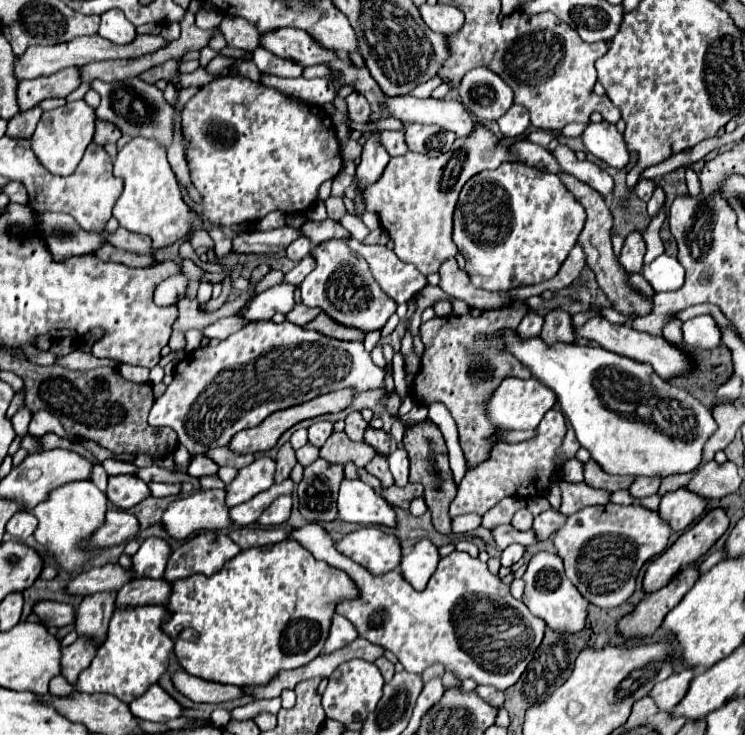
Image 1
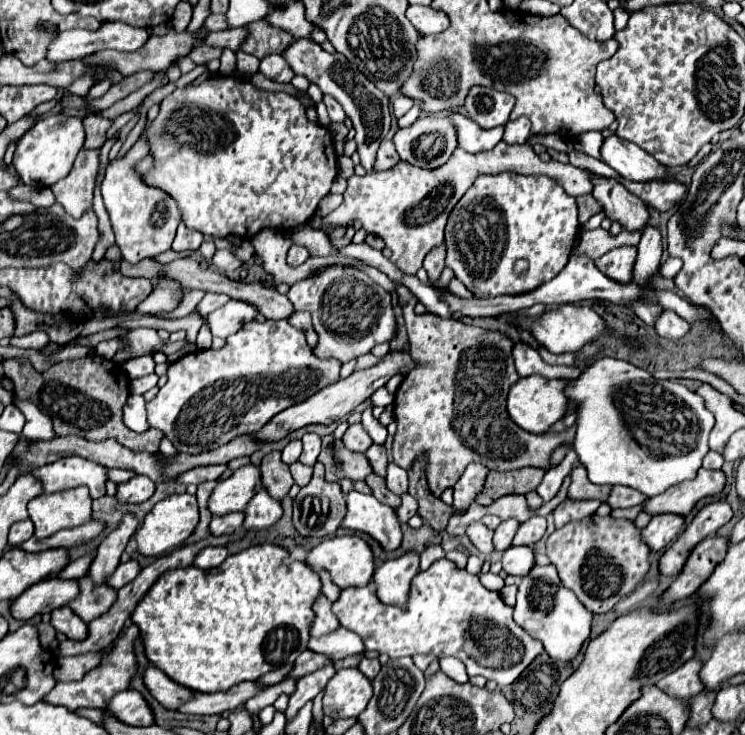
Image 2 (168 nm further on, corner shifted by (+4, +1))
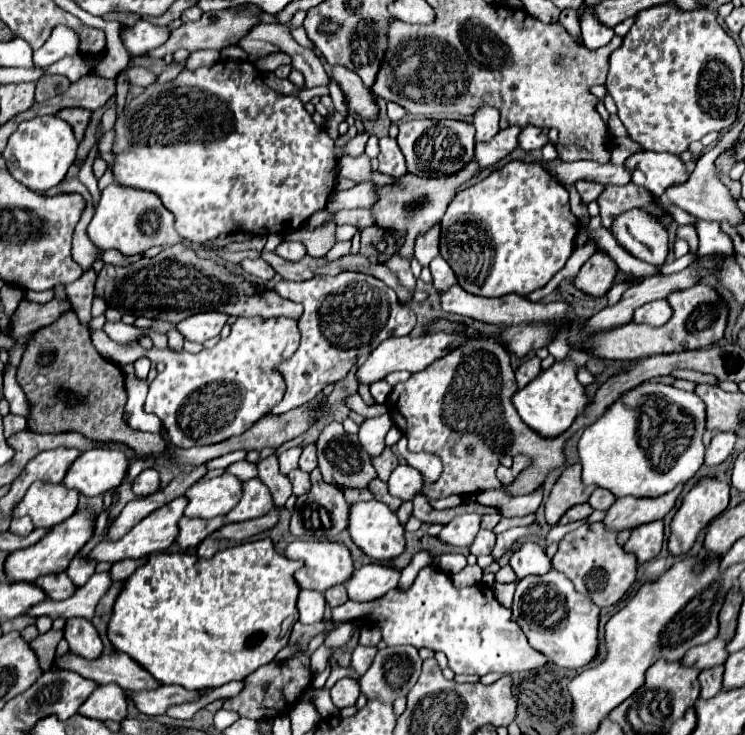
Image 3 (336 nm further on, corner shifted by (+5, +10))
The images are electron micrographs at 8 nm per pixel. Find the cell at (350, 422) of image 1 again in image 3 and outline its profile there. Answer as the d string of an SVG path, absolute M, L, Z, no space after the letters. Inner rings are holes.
M388 414L368 418L364 424L360 424L360 432L358 432L362 448L370 456L380 456L380 452L384 452L384 448L386 448L384 438L390 428L392 428L392 418Z

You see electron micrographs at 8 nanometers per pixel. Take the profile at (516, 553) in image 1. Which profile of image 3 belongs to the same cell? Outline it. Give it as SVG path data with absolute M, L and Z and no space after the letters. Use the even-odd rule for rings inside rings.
M526 542L518 552L514 552L510 558L510 566L518 576L512 604L512 618L520 624L532 648L548 656L548 660L560 668L576 670L588 666L598 654L600 608L592 604L592 600L580 596L574 590L574 584L564 574L550 570L552 562L546 556L546 550L534 542ZM534 574L544 574L544 576L534 576Z

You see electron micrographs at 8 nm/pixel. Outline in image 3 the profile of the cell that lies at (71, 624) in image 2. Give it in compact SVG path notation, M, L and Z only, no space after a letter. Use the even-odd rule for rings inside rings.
M84 618L68 620L68 624L64 628L64 638L70 644L70 652L78 654L86 660L92 660L102 654L100 636L90 620L84 620Z

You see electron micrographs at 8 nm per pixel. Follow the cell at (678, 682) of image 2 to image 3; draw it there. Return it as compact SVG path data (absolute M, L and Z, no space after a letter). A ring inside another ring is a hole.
M714 638L706 644L694 646L686 652L682 662L686 666L694 666L694 668L700 668L700 670L712 668L716 664L724 664L726 658L728 658L728 652L724 652L724 644L726 644L724 638Z

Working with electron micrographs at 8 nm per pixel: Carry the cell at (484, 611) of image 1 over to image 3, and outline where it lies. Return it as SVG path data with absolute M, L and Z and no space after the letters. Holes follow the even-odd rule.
M422 568L418 572L416 582L406 590L390 590L386 596L380 600L368 602L368 604L356 604L356 602L346 602L338 608L332 608L332 616L354 616L354 618L334 618L334 620L358 620L368 616L372 624L378 624L382 630L382 640L388 646L402 646L410 644L414 648L428 648L434 652L444 652L448 658L448 668L454 674L478 674L484 676L488 672L502 672L502 674L512 674L512 672L534 672L548 664L548 658L542 656L538 650L534 650L528 644L528 638L520 630L516 622L512 622L512 612L508 608L502 608L498 600L494 598L494 592L490 586L478 584L478 586L468 586L468 588L454 588L452 580L448 574L432 568Z

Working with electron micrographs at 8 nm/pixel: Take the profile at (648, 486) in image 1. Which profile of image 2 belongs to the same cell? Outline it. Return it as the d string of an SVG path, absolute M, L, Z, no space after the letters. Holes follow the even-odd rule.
M617 485L613 487L607 503L617 509L617 507L633 507L633 505L639 505L643 503L647 497L643 493L637 493L637 489L629 489L629 487L623 487L623 485Z

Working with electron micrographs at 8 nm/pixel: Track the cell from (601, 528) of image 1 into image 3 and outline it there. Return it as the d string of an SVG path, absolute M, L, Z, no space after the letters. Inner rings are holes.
M602 522L582 524L574 532L568 532L558 546L552 566L572 580L576 592L588 596L600 608L616 604L636 578L636 558L632 554L628 556L628 552L616 544L616 534L608 532Z

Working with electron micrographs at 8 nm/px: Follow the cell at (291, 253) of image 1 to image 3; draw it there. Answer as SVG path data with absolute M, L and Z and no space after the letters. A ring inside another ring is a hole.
M282 242L278 248L276 248L276 254L284 260L290 260L290 262L296 262L296 260L302 260L302 256L306 254L306 248L300 244L300 242Z

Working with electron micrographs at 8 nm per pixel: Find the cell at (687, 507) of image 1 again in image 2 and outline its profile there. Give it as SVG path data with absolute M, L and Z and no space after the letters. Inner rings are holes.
M657 513L657 517L649 521L649 525L643 529L641 535L645 537L649 549L655 553L667 547L679 535L683 525L685 517L677 517L677 513Z

